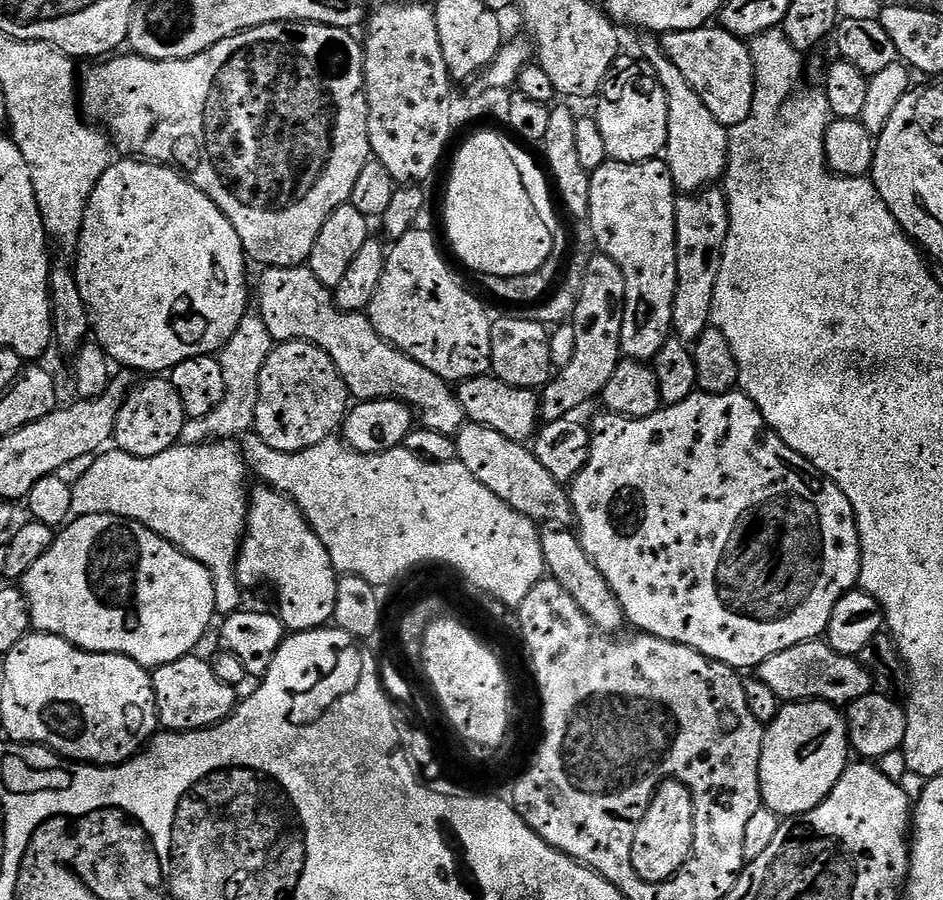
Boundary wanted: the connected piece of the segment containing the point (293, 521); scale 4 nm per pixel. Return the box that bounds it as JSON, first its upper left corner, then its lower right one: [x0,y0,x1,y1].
[236,486,338,633]

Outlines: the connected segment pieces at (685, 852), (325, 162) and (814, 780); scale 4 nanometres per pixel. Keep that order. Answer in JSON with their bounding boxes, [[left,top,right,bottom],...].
[[633,780,694,882],[78,22,373,268],[760,700,850,816]]

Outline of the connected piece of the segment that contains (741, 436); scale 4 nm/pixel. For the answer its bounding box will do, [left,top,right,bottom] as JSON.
[570,390,860,670]

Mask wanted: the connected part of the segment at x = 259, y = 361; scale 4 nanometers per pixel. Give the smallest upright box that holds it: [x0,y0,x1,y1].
[178,306,273,445]

